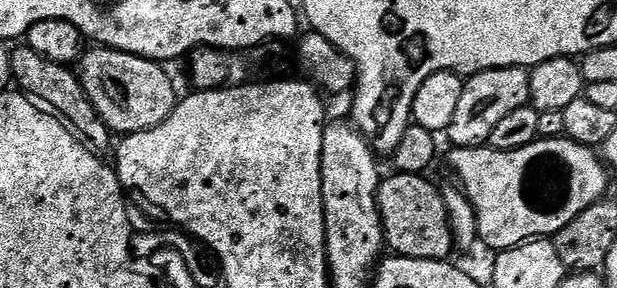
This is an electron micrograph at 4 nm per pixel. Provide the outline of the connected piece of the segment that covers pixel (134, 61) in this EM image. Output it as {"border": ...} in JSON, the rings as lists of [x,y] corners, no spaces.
{"border":[[[89,48],[92,49],[87,49],[78,61],[80,85],[102,123],[113,133],[145,132],[166,122],[177,111],[178,97],[170,78],[166,78],[163,63],[117,48]]]}

